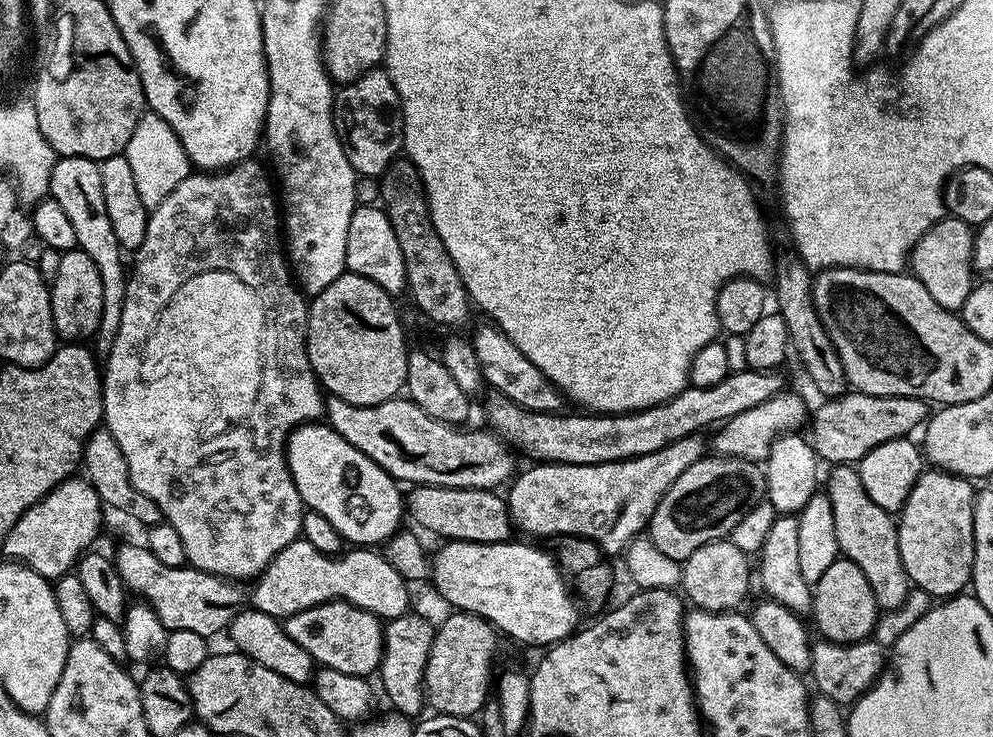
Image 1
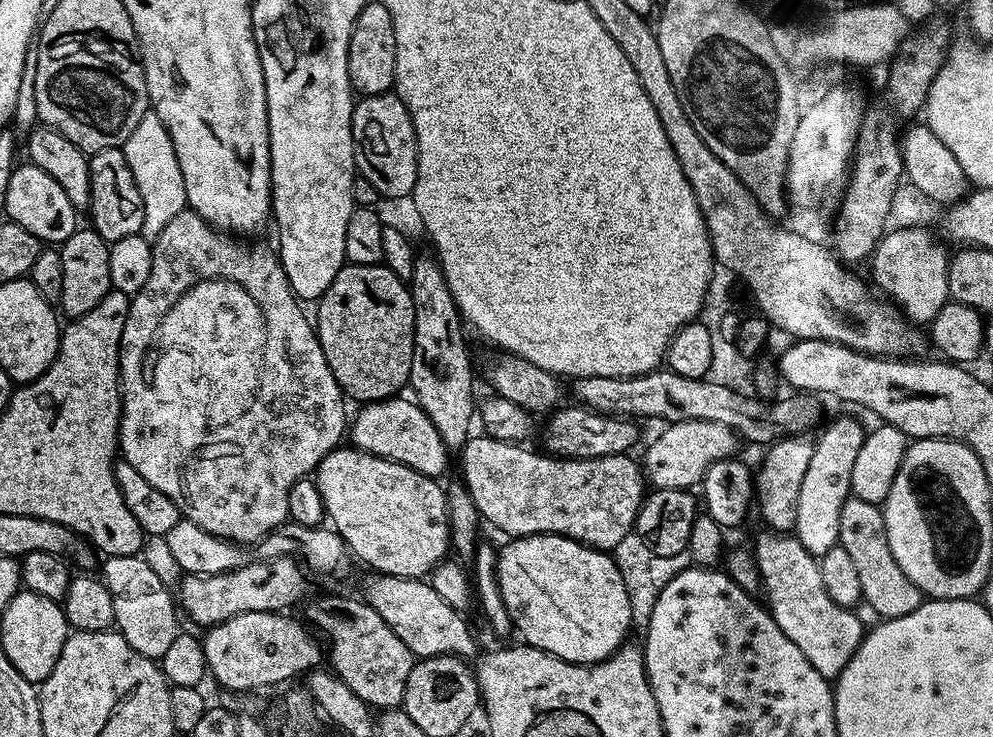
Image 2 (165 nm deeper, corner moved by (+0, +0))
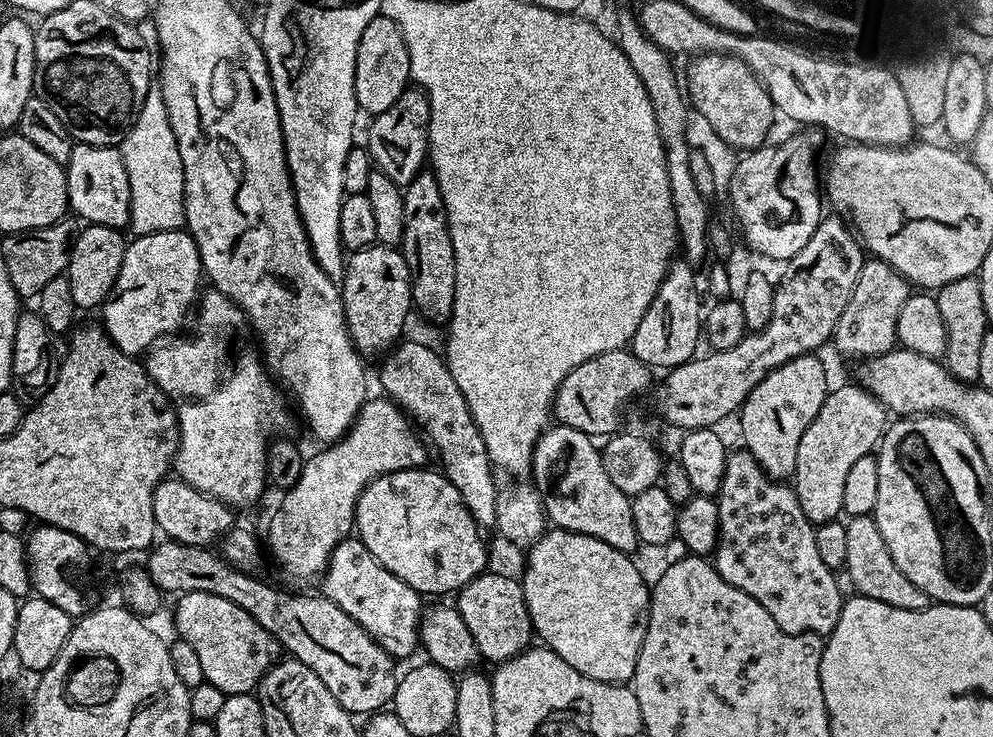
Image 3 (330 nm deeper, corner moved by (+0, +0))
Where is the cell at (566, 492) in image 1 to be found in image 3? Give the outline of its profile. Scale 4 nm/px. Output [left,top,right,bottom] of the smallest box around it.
[266,398,429,580]

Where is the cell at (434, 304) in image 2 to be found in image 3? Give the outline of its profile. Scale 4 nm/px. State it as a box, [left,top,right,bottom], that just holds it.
[402,170,454,321]

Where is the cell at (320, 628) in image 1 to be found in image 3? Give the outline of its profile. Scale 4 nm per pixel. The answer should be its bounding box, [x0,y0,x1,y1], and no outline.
[175,592,282,696]

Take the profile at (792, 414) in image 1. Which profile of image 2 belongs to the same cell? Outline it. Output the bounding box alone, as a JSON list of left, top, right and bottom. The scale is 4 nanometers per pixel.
[642,420,738,489]

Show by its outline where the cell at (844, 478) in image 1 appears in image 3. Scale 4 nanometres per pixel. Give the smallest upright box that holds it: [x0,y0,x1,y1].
[844,515,929,612]

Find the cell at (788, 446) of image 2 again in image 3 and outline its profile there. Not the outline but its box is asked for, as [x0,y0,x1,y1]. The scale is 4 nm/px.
[738,354,828,482]

